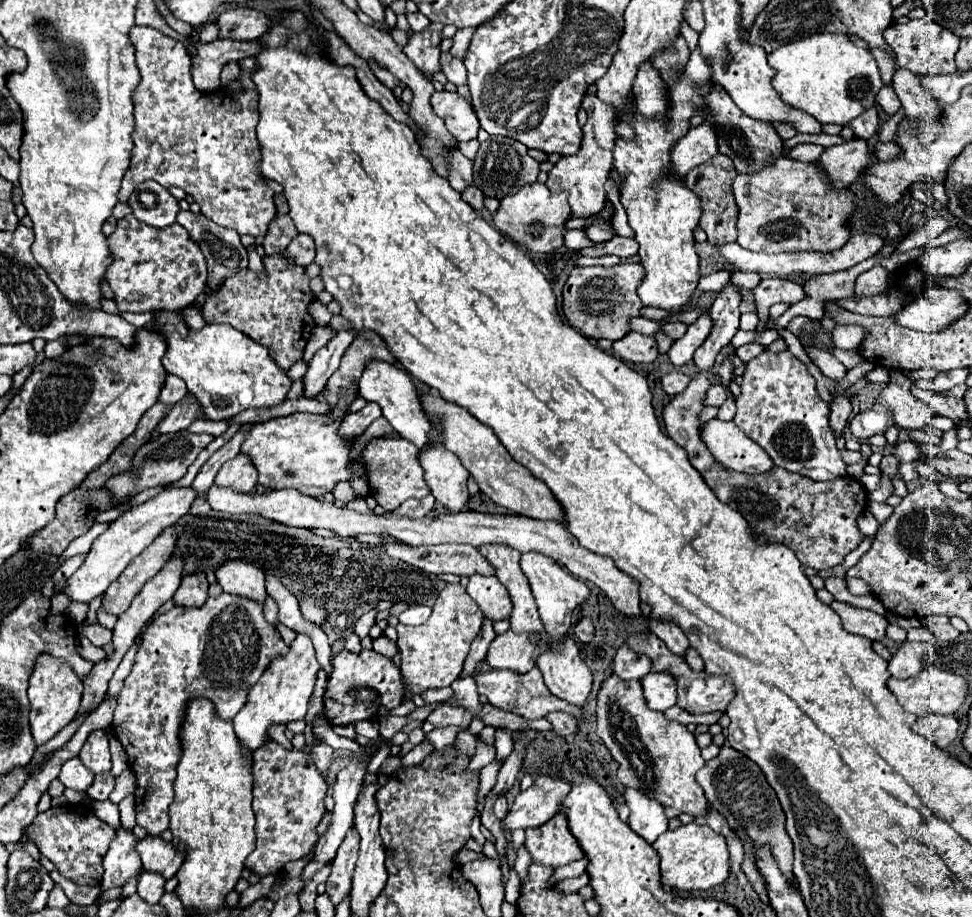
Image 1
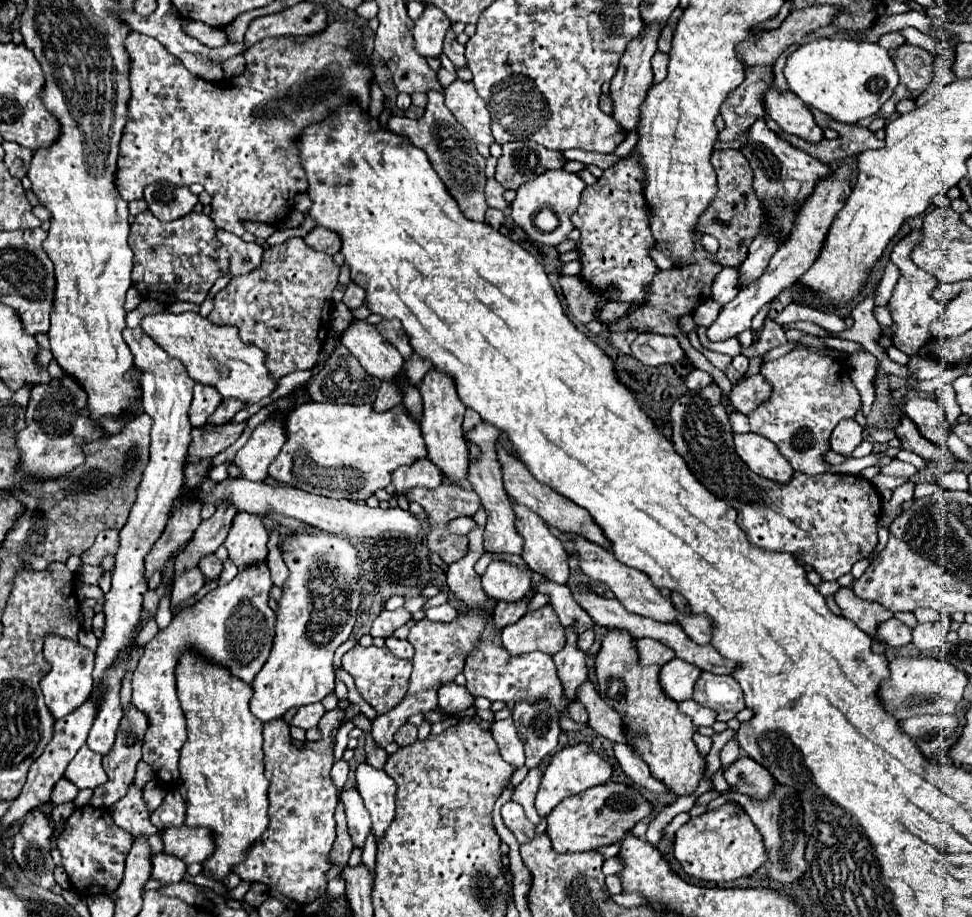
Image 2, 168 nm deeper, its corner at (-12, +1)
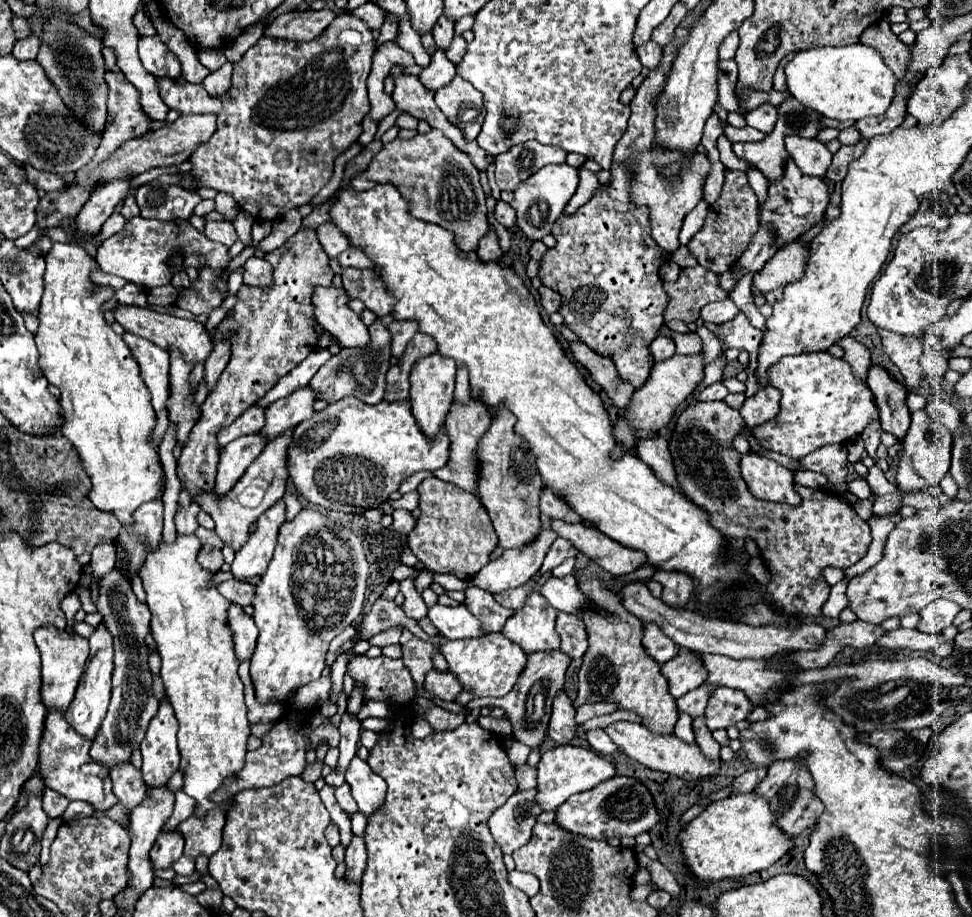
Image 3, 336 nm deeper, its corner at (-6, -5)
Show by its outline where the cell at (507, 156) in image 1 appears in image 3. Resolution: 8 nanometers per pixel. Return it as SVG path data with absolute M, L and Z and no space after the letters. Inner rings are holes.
M526 141L496 155L496 185L500 189L514 191L520 181L550 163L564 163L566 151L556 145L542 145L538 141Z

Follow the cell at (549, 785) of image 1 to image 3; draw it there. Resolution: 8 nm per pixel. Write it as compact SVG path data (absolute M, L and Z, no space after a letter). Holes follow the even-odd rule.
M576 745L552 747L542 753L542 759L538 763L538 795L536 795L538 805L544 811L554 811L570 795L588 791L614 775L616 775L616 765L596 751L590 751L586 747L576 747Z

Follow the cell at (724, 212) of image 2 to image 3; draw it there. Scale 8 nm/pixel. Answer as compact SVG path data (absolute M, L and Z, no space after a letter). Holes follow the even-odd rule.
M726 171L726 181L720 199L710 207L704 227L694 235L688 243L690 253L698 259L698 263L714 273L724 273L736 261L738 255L744 253L752 235L756 233L758 221L758 199L748 185L748 179L742 171Z

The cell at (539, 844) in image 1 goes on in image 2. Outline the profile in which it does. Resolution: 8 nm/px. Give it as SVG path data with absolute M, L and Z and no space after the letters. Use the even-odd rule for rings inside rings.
M606 783L594 789L586 789L582 795L568 797L556 805L554 811L546 817L546 835L550 837L552 849L556 853L594 851L622 839L626 831L630 831L650 813L650 809L650 803L634 787L626 787L622 783Z

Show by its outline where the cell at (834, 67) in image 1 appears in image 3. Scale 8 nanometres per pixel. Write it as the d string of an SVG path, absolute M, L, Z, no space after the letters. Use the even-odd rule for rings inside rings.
M862 43L846 47L816 47L796 53L786 65L788 91L806 107L838 121L858 121L870 115L882 115L894 97L896 75L884 65L882 55Z

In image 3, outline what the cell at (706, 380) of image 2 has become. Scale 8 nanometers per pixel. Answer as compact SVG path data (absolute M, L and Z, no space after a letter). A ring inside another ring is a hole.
M714 383L714 385L706 387L698 399L700 401L724 401L726 395L728 395L728 389L722 383Z

